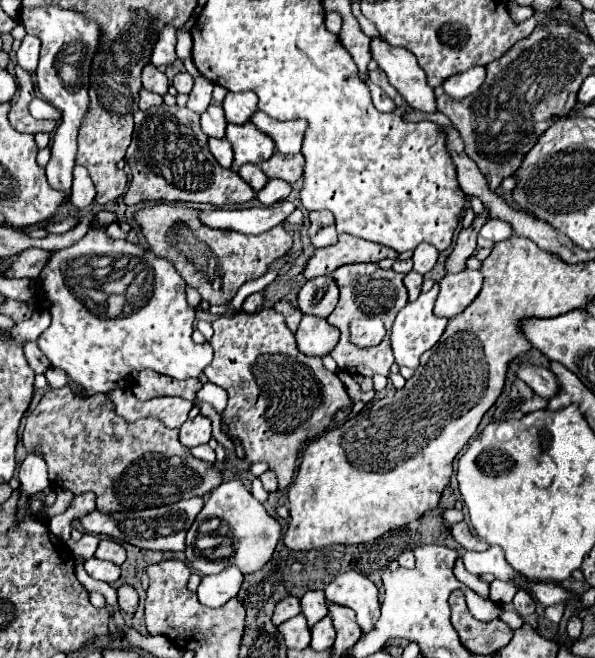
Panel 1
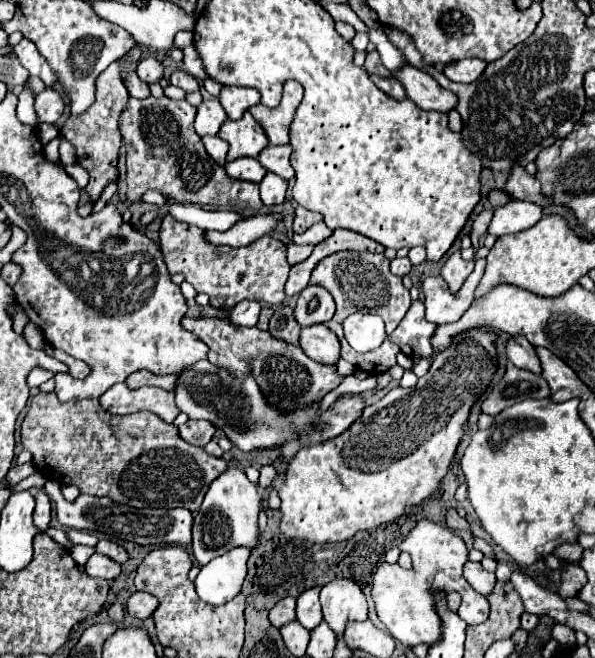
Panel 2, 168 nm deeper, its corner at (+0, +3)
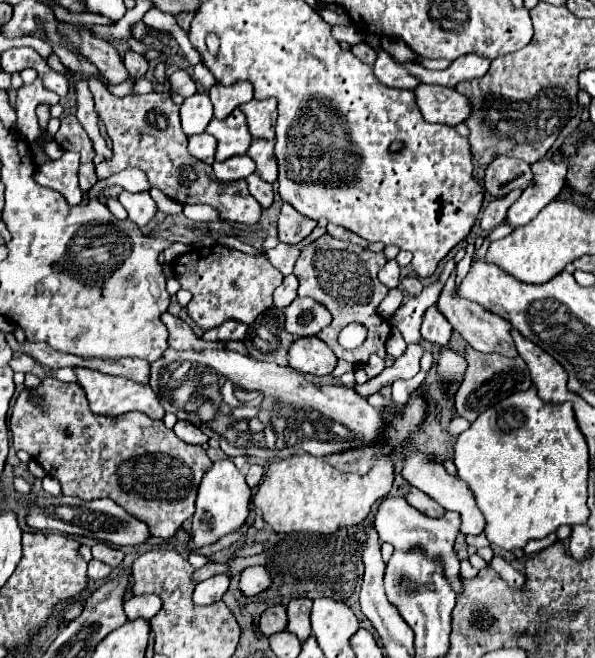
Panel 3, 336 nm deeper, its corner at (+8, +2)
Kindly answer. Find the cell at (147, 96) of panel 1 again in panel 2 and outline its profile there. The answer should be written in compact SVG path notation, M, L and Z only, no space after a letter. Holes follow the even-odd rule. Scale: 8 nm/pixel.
M124 73L124 83L126 83L128 91L130 91L130 97L136 97L136 99L146 99L146 97L150 97L148 85L146 85L144 81L140 81L136 73L128 73L128 75Z

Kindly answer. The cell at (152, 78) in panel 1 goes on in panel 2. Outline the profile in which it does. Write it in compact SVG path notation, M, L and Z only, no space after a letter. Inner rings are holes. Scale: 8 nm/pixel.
M148 57L148 59L142 59L138 63L138 69L136 69L138 77L144 81L144 83L158 83L164 73L162 73L162 63L156 61L154 57Z

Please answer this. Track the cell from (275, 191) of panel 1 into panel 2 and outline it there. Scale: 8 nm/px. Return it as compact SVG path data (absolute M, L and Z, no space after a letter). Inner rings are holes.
M266 173L266 177L260 181L260 197L264 205L278 205L286 197L288 181L276 177L274 173Z

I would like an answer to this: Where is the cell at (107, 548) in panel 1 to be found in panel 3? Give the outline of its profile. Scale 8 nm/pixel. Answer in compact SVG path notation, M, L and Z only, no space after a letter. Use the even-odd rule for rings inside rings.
M98 542L96 546L92 546L92 556L104 564L108 564L110 568L118 568L124 560L124 552L120 548L112 548L108 544Z

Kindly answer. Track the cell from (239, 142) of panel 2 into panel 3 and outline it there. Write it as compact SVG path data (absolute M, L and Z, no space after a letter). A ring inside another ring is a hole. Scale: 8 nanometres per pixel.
M236 108L228 118L224 120L212 120L206 128L208 134L212 134L218 140L216 148L216 160L222 162L236 154L246 154L248 146L252 144L252 136L246 126L246 118L240 108Z

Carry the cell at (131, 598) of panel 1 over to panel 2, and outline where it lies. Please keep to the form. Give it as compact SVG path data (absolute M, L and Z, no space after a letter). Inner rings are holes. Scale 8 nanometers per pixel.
M134 593L134 595L130 595L130 599L126 603L128 613L136 619L146 619L148 615L154 613L156 607L158 607L158 599L148 593Z

